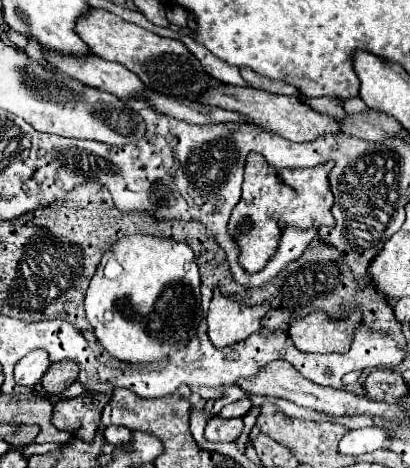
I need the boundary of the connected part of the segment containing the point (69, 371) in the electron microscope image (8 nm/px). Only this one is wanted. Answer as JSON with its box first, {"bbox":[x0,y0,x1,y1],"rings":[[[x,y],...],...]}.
{"bbox":[42,360,78,396],"rings":[[[62,360],[62,362],[56,362],[56,364],[50,364],[48,372],[44,374],[42,378],[42,388],[48,392],[48,394],[54,394],[58,396],[64,388],[68,388],[72,382],[76,382],[78,378],[78,364],[74,360]]]}

